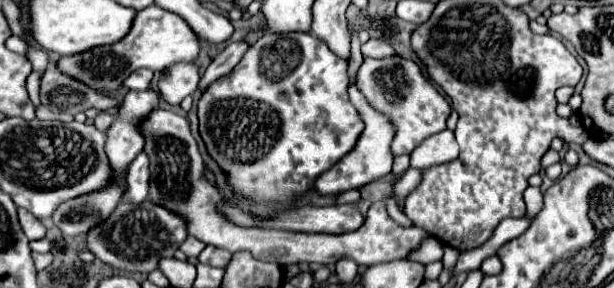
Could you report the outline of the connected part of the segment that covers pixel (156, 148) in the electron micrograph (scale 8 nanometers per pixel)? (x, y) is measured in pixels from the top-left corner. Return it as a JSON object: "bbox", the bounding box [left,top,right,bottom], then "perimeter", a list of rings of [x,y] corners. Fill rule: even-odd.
{"bbox":[141,109,427,267],"perimeter":[[[155,109],[145,123],[141,125],[141,133],[145,137],[145,153],[151,159],[151,179],[149,179],[149,199],[157,205],[163,205],[187,219],[189,235],[201,239],[203,243],[223,247],[231,253],[251,251],[255,259],[273,261],[279,265],[293,263],[321,263],[331,265],[337,259],[349,257],[363,267],[373,267],[377,263],[389,263],[393,259],[407,259],[409,251],[415,251],[427,237],[427,231],[421,227],[401,227],[397,225],[385,209],[383,201],[377,201],[369,207],[365,223],[357,231],[349,231],[345,235],[321,235],[321,233],[291,233],[277,229],[247,229],[229,223],[219,211],[217,201],[221,199],[219,191],[211,187],[203,177],[203,159],[197,151],[197,141],[191,135],[189,121],[171,111],[171,109]],[[319,259],[319,261],[307,261]]]}

